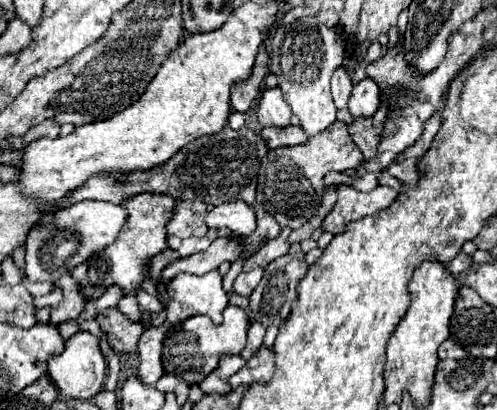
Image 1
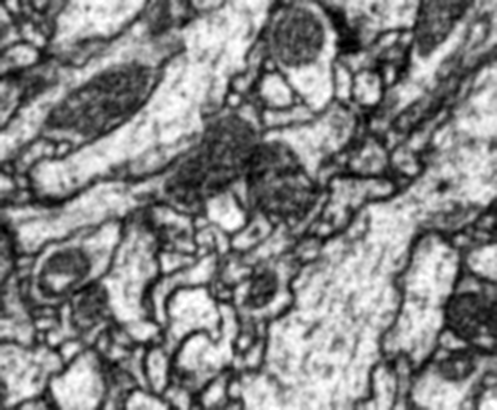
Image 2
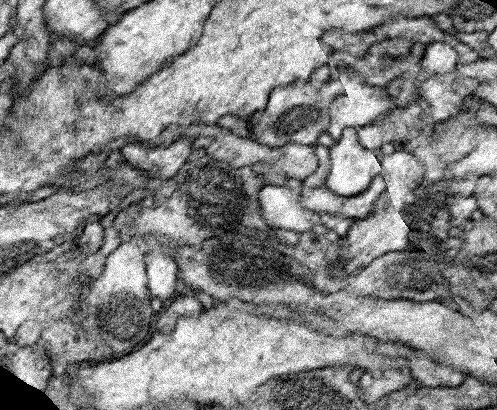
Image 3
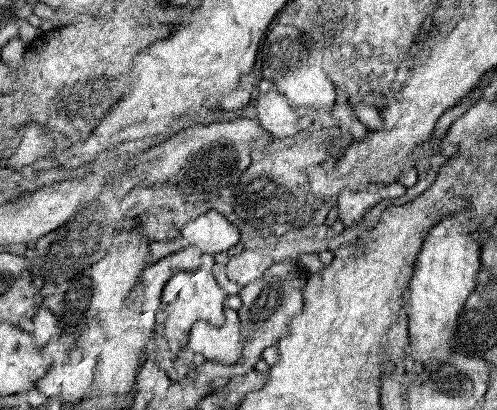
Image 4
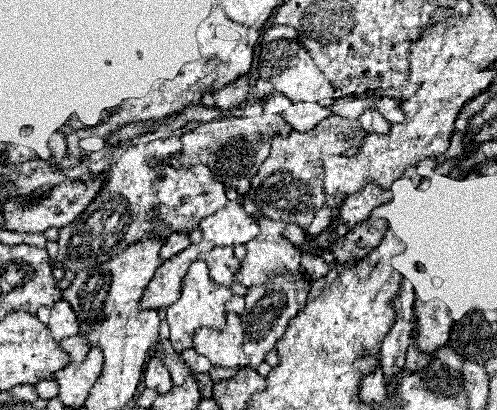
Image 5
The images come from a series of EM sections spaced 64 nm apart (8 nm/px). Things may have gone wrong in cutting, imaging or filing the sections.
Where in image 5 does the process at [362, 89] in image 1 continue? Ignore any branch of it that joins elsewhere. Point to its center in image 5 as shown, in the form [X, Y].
[391, 110]

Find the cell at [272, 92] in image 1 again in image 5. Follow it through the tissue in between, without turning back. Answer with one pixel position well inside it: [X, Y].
[302, 112]

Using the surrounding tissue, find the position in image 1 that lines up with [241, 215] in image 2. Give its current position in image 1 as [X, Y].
[251, 220]

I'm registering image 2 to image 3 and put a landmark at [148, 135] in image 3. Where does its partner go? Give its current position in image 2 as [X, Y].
[377, 207]

